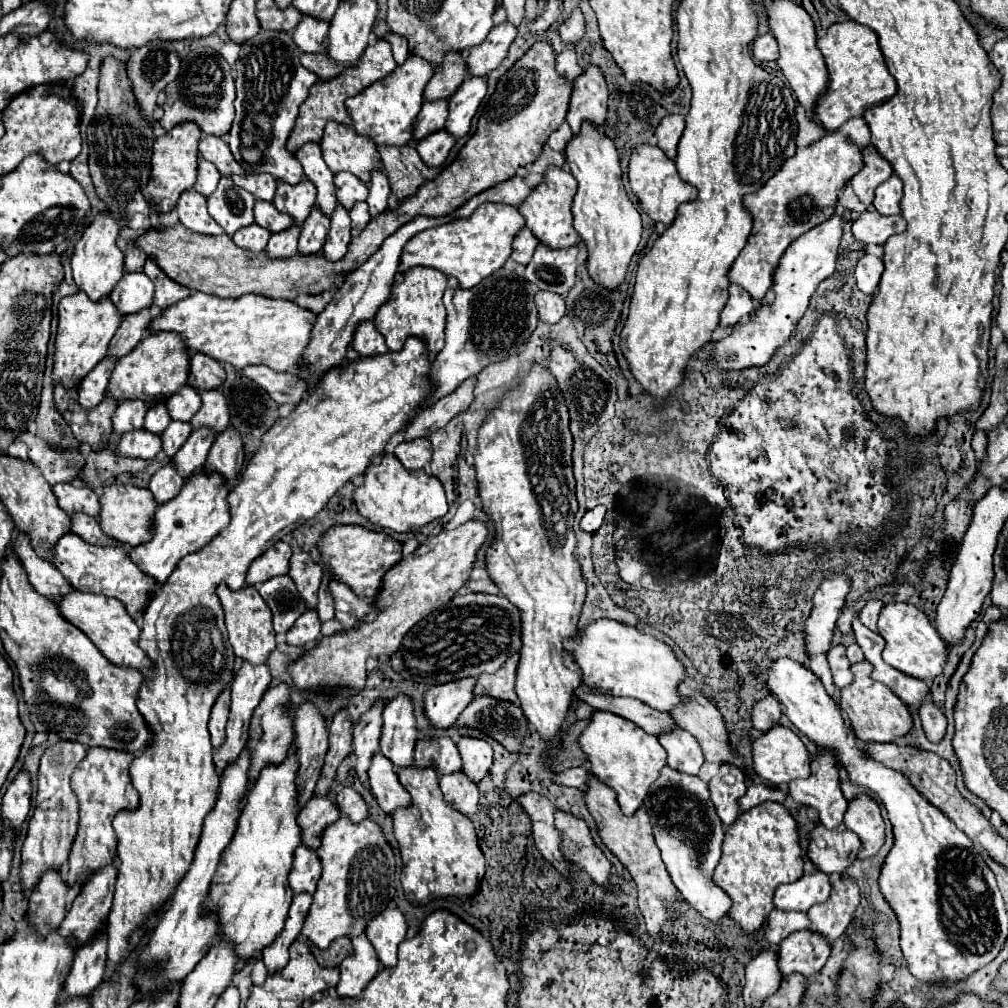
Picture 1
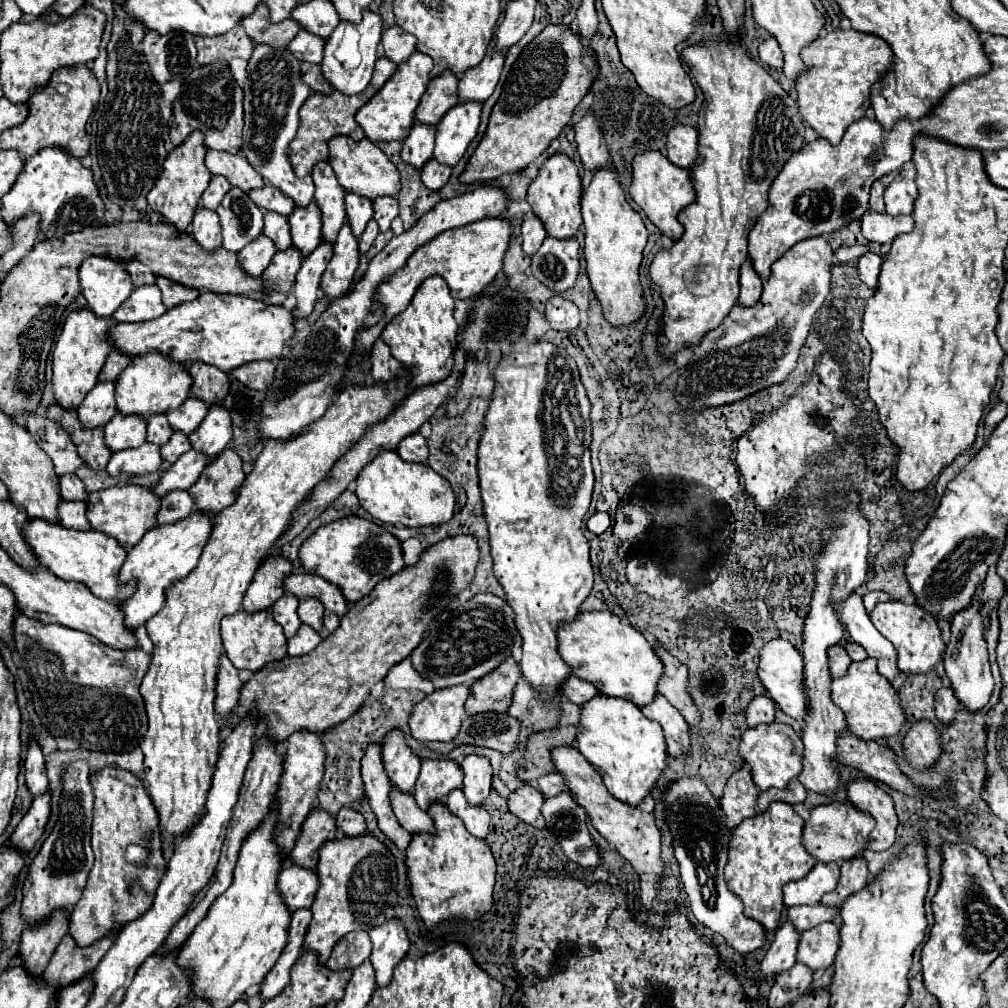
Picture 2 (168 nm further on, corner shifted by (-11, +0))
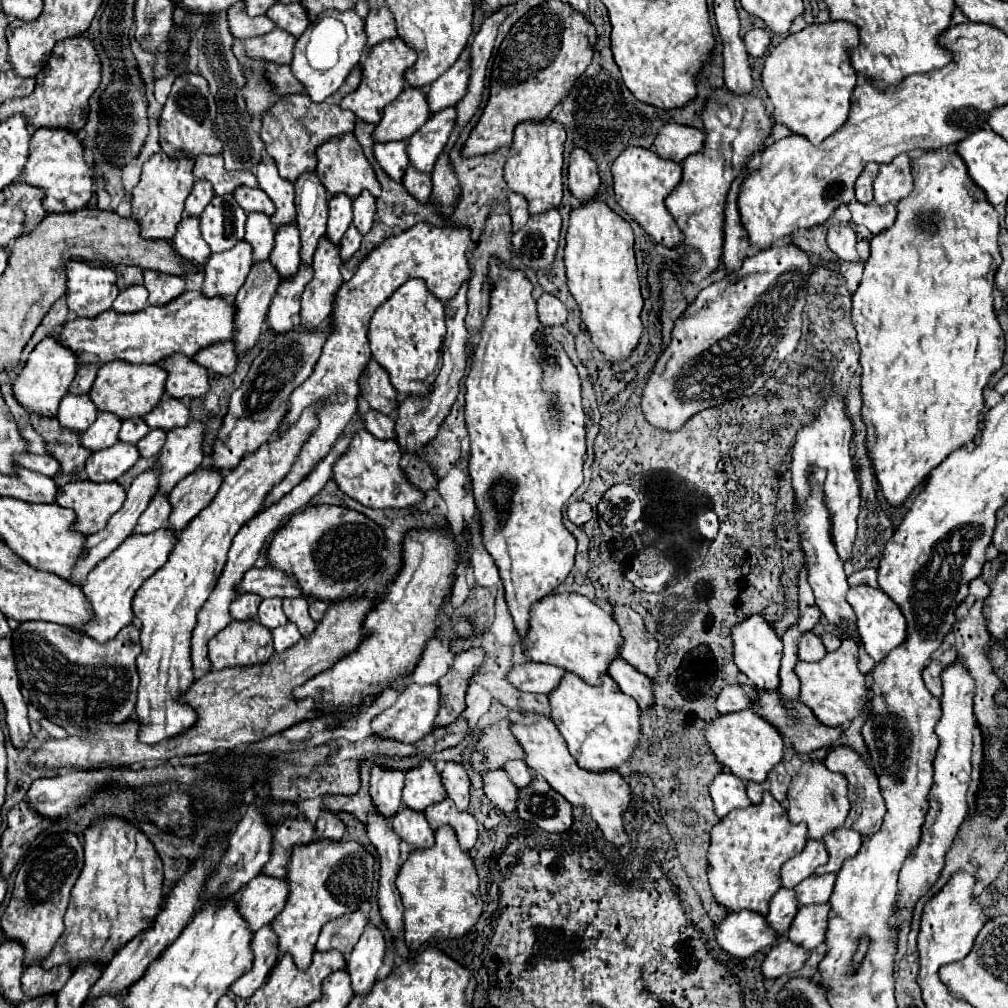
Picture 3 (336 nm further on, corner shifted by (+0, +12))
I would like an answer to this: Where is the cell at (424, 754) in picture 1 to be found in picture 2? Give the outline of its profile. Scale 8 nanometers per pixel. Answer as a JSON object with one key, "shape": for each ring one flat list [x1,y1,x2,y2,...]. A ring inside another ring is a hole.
{"shape":[[425,760,417,778,413,798,421,810,445,800,455,788,463,788,463,770,453,760]]}

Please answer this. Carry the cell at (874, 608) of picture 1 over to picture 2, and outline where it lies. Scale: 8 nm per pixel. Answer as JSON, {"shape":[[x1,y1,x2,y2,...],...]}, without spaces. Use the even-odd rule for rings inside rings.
{"shape":[[871,590,871,592,867,592,867,596,863,596,863,604,869,612,875,608,877,602,887,602,887,600,889,600,889,594,881,592,881,590]]}

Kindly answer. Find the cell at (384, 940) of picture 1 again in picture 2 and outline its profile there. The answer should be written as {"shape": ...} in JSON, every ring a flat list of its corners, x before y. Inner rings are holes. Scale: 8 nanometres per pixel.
{"shape":[[387,920,375,930,369,930,373,940,371,964,375,968,377,988,387,986,393,976,393,968,405,958,409,950,409,938,399,920]]}

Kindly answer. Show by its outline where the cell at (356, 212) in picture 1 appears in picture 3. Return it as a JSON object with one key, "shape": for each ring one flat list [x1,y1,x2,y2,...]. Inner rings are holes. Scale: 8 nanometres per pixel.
{"shape":[[352,224,348,230,346,230,346,234,344,234,344,238,342,238,342,242,340,242,340,246,342,246,342,260,348,260,358,248,360,248,360,240,362,240,362,234,358,232,358,228]]}

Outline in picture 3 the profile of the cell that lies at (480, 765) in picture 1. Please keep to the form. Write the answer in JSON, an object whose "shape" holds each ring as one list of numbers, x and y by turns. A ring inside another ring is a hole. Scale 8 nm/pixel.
{"shape":[[446,762,444,770,442,770,442,778,444,778,448,798,452,798,454,804,458,806,458,810,464,812,468,808,468,802,470,802,468,772,464,770,464,766,460,762]]}

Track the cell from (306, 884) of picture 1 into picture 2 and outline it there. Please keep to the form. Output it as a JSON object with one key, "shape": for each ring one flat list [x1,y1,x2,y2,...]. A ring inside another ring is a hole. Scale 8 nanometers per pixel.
{"shape":[[285,864,279,872,279,892,283,894,283,902,287,902,287,910,291,912,299,908,311,908,317,888,319,880,313,870]]}

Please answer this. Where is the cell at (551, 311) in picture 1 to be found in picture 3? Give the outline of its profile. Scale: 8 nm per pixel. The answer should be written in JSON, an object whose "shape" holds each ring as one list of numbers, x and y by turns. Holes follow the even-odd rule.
{"shape":[[544,292,536,302,538,302,538,320,540,320,544,326,566,324,568,310,566,310,566,306,564,306,556,296]]}

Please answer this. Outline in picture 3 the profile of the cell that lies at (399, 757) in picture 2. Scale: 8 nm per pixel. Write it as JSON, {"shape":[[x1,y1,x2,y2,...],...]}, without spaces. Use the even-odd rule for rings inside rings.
{"shape":[[372,764,370,770,370,796,374,806,380,814,390,818,396,810,402,808,402,786,404,786,404,772,384,768]]}

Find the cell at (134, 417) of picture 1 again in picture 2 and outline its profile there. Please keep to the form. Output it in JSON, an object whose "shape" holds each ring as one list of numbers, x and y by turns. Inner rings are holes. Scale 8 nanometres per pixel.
{"shape":[[115,414,113,420,105,426,105,446,111,452,119,452,125,448,137,448,145,442,147,424,143,418]]}

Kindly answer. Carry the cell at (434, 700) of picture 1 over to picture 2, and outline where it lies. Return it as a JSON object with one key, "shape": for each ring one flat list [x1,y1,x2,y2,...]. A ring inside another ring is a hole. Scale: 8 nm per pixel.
{"shape":[[451,686,425,696,409,716,411,736,419,742,449,742,465,718,467,686]]}

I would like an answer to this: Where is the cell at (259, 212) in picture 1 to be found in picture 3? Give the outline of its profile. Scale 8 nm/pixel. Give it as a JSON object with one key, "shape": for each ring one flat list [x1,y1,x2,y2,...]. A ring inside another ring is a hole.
{"shape":[[250,212,248,220,246,220,244,240,252,244,254,254,256,254,256,262,266,260,274,248,274,226,270,222,270,216]]}

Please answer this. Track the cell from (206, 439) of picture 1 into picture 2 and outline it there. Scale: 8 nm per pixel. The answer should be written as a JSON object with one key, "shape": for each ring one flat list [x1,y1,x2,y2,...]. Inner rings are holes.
{"shape":[[195,450,185,452,169,470,163,472,163,476,159,478,159,482,153,488,153,494,163,498,167,496,171,490,189,490,199,474,203,472,203,468,207,466,207,458]]}

